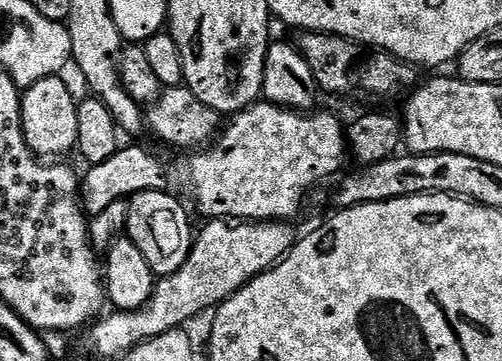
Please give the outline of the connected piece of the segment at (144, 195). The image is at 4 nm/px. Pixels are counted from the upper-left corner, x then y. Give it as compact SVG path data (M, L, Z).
M171 191L139 192L131 197L127 235L140 247L157 277L172 276L188 260L194 243L194 228L188 221L188 212L171 196Z

